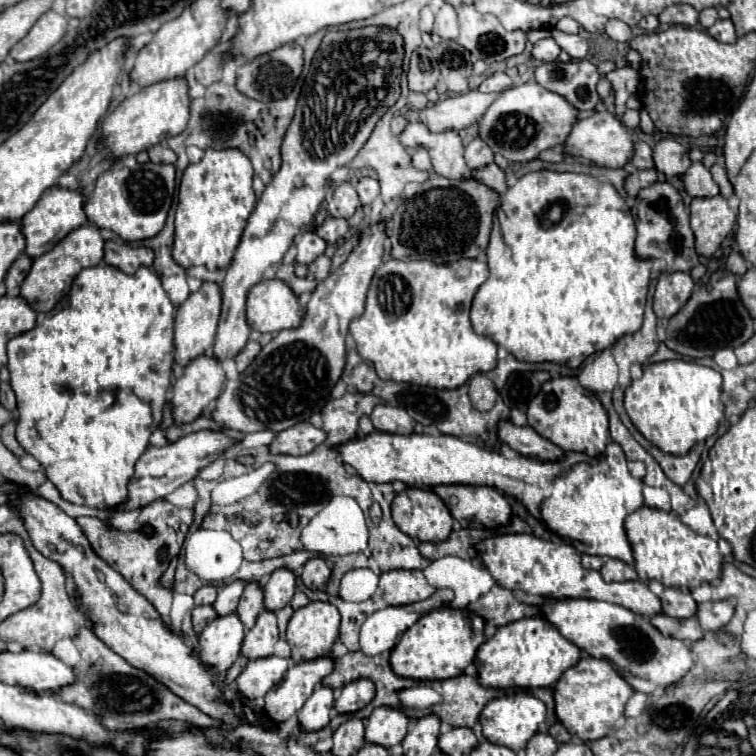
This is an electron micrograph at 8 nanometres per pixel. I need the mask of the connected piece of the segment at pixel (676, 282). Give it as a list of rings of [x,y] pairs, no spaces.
[[[681,271],[661,273],[653,297],[655,315],[671,319],[675,313],[683,309],[691,293],[693,293],[693,279],[689,273],[681,273]]]

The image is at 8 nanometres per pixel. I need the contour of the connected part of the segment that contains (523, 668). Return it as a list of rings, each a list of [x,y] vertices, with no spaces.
[[[525,617],[513,621],[505,627],[499,627],[497,633],[481,645],[475,657],[475,665],[479,669],[481,685],[489,685],[493,689],[505,687],[553,687],[565,669],[571,669],[581,659],[581,649],[565,639],[555,625],[551,625],[545,617]]]

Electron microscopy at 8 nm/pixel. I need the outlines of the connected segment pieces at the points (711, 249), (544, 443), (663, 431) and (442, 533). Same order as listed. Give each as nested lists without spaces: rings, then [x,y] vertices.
[[[723,195],[693,199],[689,211],[691,229],[695,233],[695,249],[703,257],[711,257],[735,227],[737,213],[731,211]]]
[[[499,419],[497,435],[503,445],[509,445],[513,451],[525,457],[533,457],[539,461],[553,461],[563,455],[563,451],[557,445],[541,437],[533,427],[529,425],[519,427],[511,419]]]
[[[681,359],[653,363],[643,371],[641,379],[633,381],[625,389],[625,411],[631,419],[631,423],[655,447],[659,447],[665,453],[685,455],[685,453],[689,453],[689,449],[693,445],[711,437],[717,431],[721,419],[725,417],[725,405],[721,401],[721,373],[711,367],[703,367],[703,365],[697,365],[691,361],[681,361]]]
[[[407,489],[393,499],[397,527],[417,541],[441,543],[453,531],[453,517],[441,497],[425,489]]]

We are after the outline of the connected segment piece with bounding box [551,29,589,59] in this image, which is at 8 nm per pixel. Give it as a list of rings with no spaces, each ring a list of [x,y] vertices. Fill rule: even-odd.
[[[557,29],[551,31],[553,39],[561,45],[563,51],[567,51],[575,59],[585,59],[589,53],[589,43],[581,35],[567,35],[567,33],[557,33]]]

